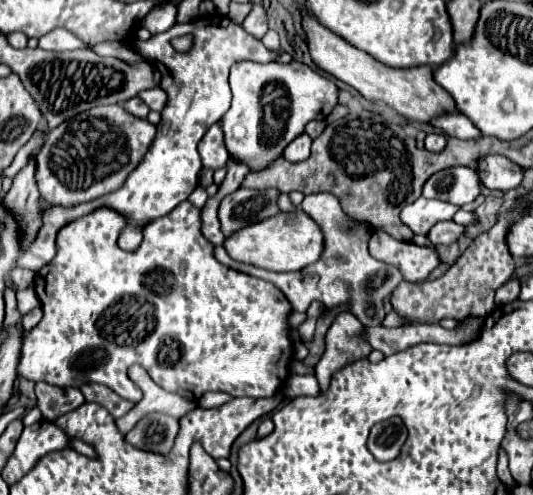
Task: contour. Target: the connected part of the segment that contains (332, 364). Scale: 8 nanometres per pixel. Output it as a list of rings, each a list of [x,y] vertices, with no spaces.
[[[339,314],[327,332],[327,350],[319,364],[315,366],[315,376],[319,380],[321,392],[329,388],[331,374],[339,368],[363,360],[371,354],[369,342],[363,338],[365,326],[353,314]]]

